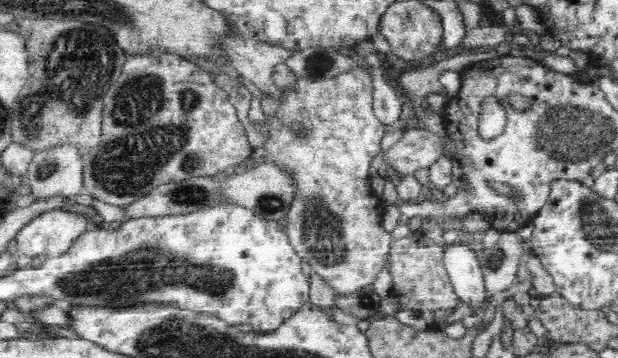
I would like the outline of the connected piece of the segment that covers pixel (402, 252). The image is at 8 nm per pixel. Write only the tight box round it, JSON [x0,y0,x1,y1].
[388,231,461,315]

